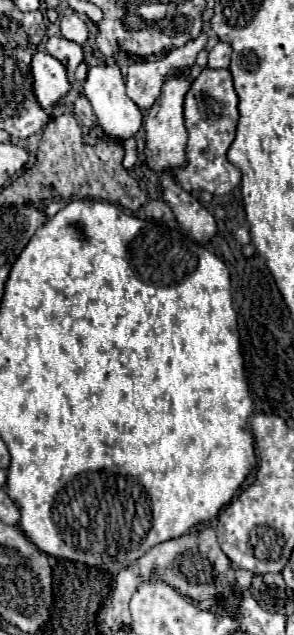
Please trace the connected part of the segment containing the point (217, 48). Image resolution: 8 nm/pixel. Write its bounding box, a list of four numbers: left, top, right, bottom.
[208,41,232,69]

